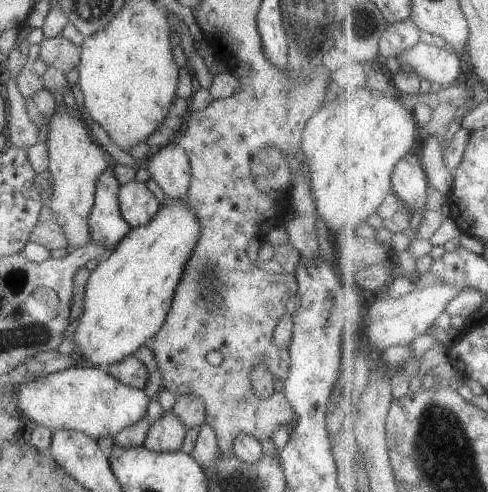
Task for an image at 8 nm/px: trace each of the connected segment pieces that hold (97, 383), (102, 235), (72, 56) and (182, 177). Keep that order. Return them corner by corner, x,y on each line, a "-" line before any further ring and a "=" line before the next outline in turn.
75,364
62,372
37,375
35,380
21,384
16,392
16,406
23,427
33,425
78,431
93,439
113,436
123,428
137,423
145,414
149,397
142,389
133,389
112,378
104,368
=
112,165
107,166
98,175
94,202
87,220
90,240
105,247
107,252
115,248
131,230
119,211
117,194
120,186
112,169
=
58,35
51,39
44,39
38,45
39,59
47,67
51,66
65,74
72,68
77,68
80,48
69,40
=
168,144
161,148
155,155
151,156
143,166
151,173
151,179
163,191
167,199
183,199
190,187
190,167
187,156
177,144

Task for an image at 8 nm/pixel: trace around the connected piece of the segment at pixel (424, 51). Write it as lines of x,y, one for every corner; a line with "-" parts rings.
422,42
406,51
399,62
407,63
419,77
441,85
441,88
453,85
463,70
462,60
453,50

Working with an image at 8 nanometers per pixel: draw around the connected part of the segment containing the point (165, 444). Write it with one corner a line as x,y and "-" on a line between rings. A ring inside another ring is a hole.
163,412
161,418
149,426
142,446
155,453
179,451
186,430
171,412

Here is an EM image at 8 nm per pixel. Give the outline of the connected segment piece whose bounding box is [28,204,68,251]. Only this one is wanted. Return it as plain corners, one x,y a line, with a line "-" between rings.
43,204
37,223
29,234
28,242
39,244
46,250
67,248
67,242
62,229
57,225
50,208

